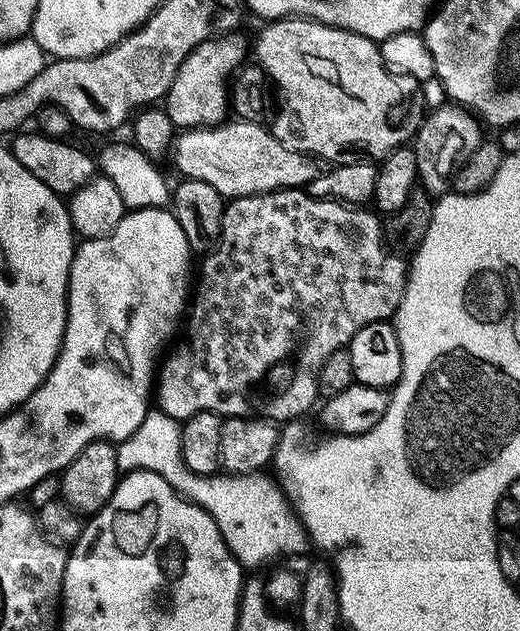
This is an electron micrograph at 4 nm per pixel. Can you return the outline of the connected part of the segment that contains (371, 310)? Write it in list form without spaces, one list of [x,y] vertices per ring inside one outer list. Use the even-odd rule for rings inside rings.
[[[281,189],[277,193],[262,193],[256,197],[232,200],[223,211],[223,230],[219,236],[219,244],[204,260],[208,261],[203,265],[203,278],[199,281],[199,290],[196,293],[194,290],[193,293],[189,320],[182,334],[183,342],[179,346],[176,344],[175,354],[162,362],[161,372],[157,377],[158,408],[180,423],[186,423],[202,413],[216,413],[224,419],[258,418],[260,421],[274,423],[295,421],[298,417],[305,416],[314,407],[315,400],[321,397],[323,368],[329,363],[332,355],[344,352],[357,335],[357,331],[361,331],[361,327],[369,327],[378,321],[390,322],[395,317],[403,296],[406,295],[408,282],[409,261],[407,257],[403,257],[406,256],[393,251],[387,244],[384,218],[370,208],[356,207],[342,201],[322,201],[301,189]]]

